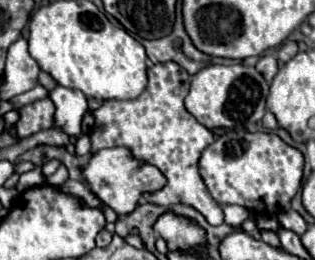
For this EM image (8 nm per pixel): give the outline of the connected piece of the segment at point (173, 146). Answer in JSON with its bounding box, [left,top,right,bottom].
[89,62,223,226]

